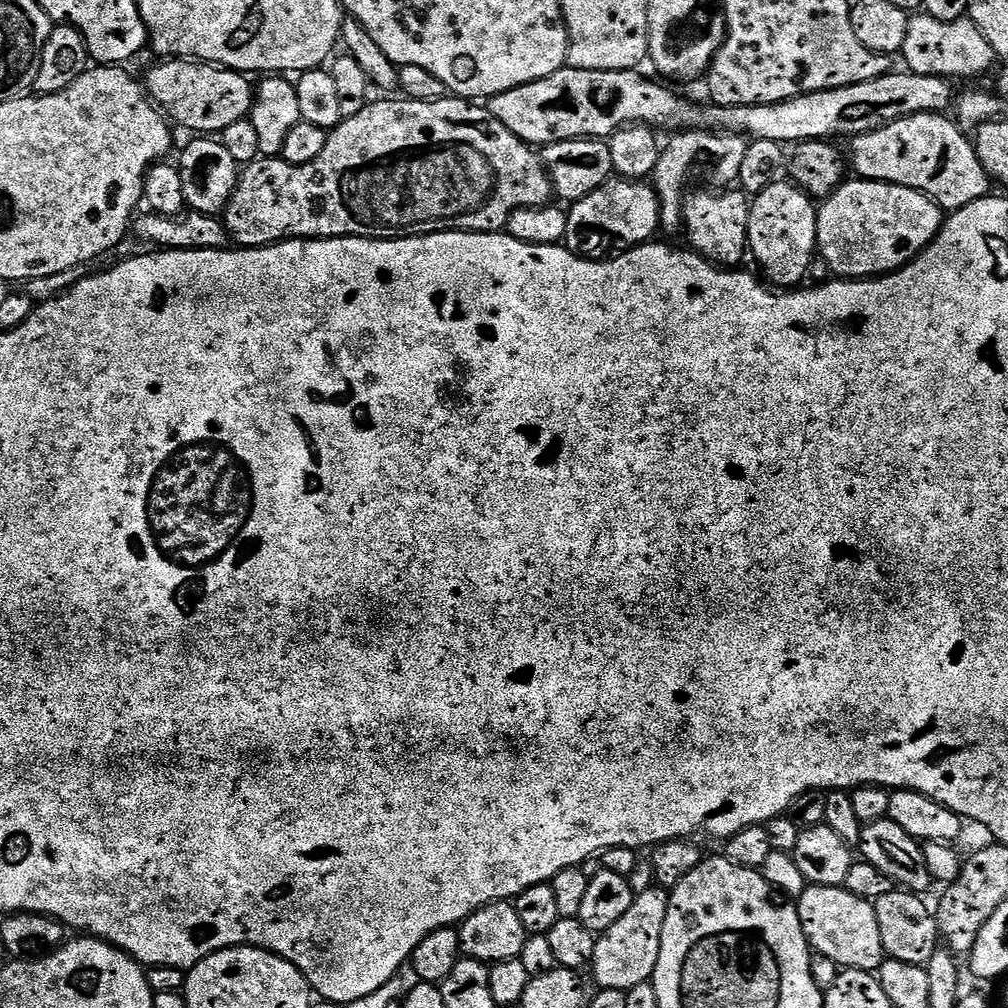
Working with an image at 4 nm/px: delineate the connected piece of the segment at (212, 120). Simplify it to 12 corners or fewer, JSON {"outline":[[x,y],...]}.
{"outline":[[168,58],[148,72],[153,104],[192,134],[249,119],[247,75]]}

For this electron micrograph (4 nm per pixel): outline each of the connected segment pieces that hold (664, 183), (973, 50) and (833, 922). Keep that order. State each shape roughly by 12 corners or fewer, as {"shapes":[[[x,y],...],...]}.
{"shapes":[[[707,129],[675,133],[651,179],[661,229],[683,227],[683,188],[700,154],[737,181],[749,143]],[[966,16],[909,19],[907,71],[949,82],[996,59]],[[808,884],[796,909],[808,946],[841,969],[886,957],[876,905]]]}

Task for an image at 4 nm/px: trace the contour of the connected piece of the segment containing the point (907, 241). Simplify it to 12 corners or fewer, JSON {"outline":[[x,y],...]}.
{"outline":[[852,178],[817,211],[818,256],[863,280],[940,233],[918,190]]}

